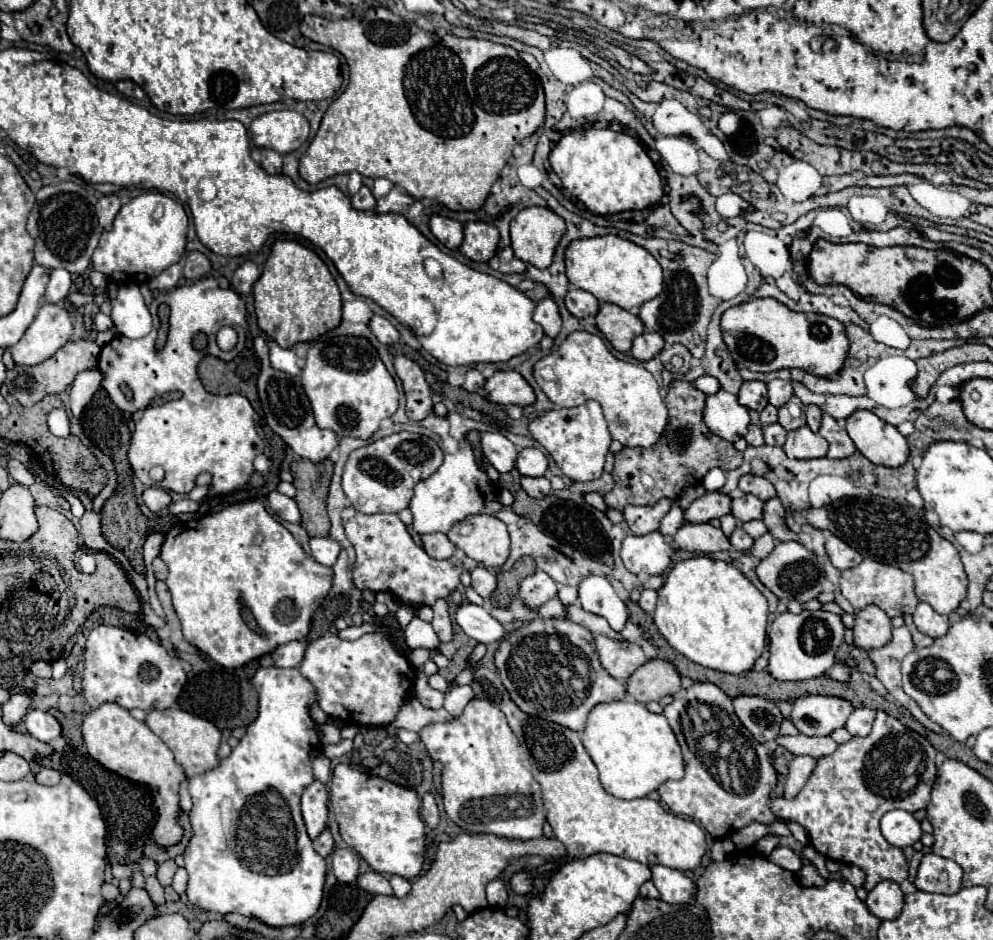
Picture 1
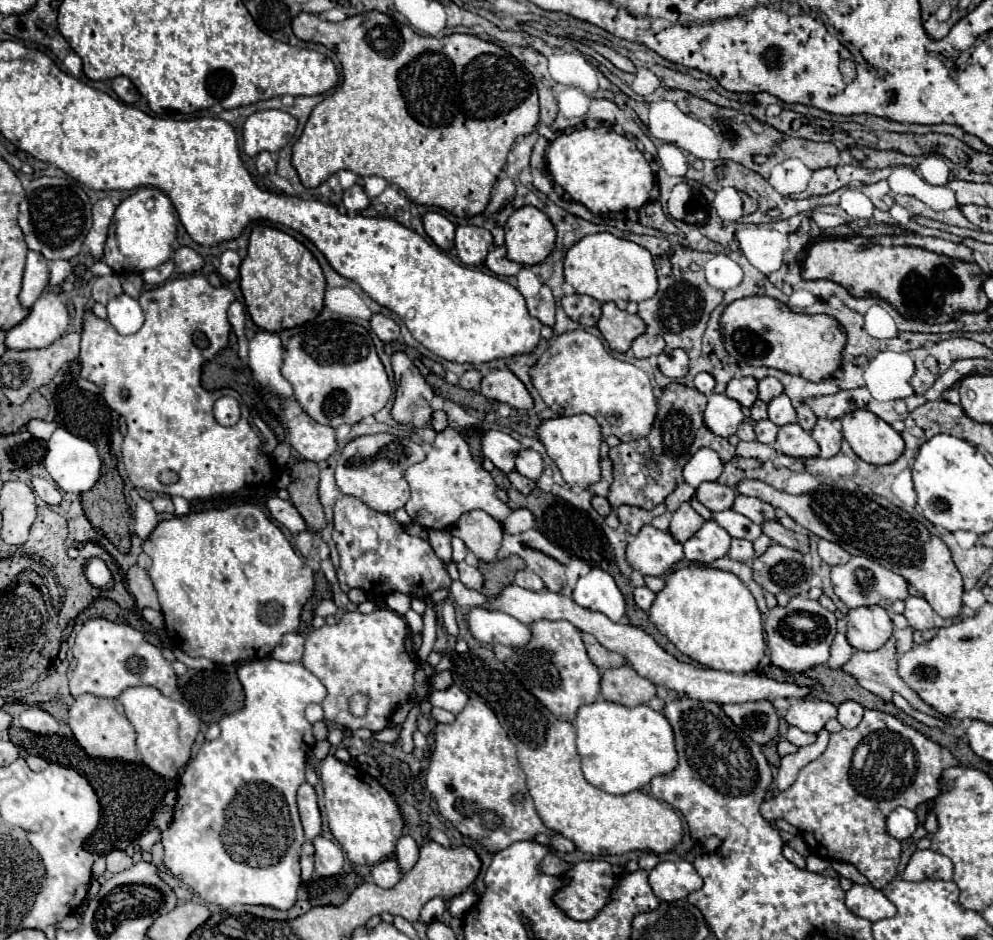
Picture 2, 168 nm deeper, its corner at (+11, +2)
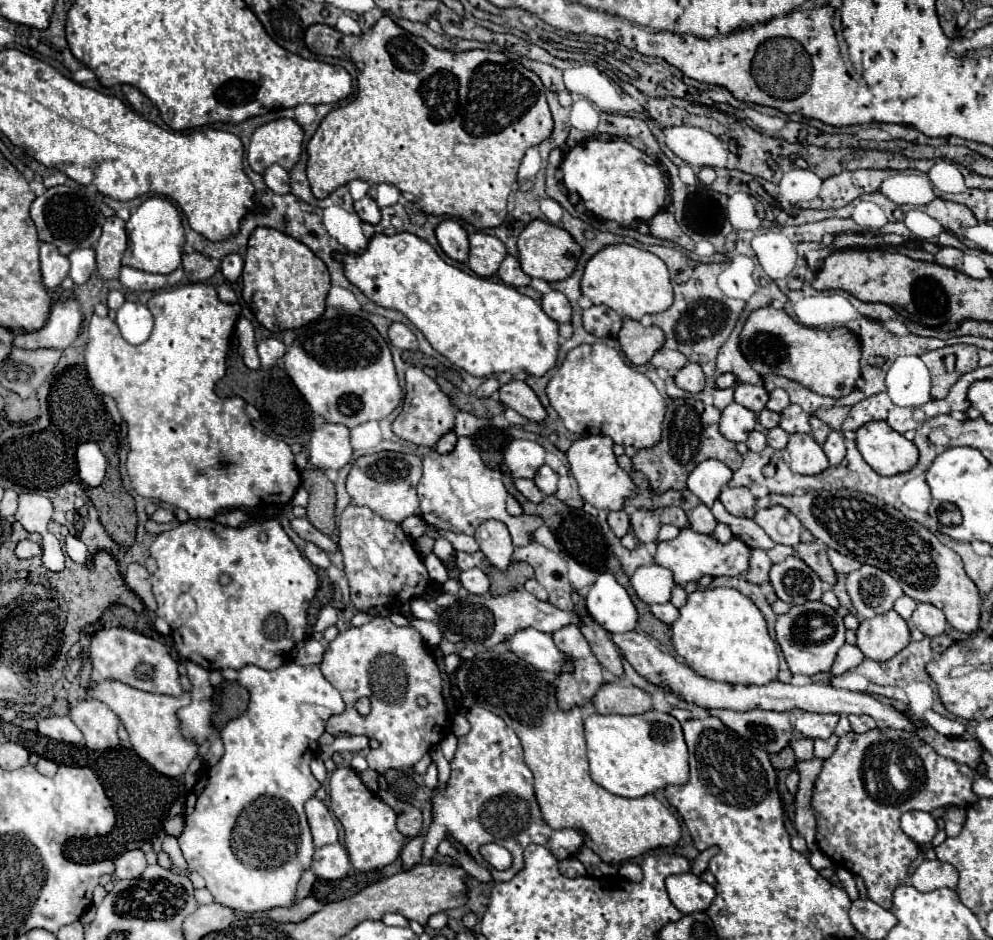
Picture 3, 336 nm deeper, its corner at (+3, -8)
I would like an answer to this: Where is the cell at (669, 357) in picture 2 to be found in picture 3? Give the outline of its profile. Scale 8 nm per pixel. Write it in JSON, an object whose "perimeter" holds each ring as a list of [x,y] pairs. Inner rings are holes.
{"perimeter":[[[685,364],[675,374],[675,384],[685,392],[701,392],[705,386],[705,374],[697,364]]]}

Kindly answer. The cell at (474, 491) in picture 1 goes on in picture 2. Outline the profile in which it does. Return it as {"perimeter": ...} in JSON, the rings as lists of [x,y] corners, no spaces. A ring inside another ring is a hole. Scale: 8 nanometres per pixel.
{"perimeter":[[[445,428],[437,434],[433,444],[427,448],[425,460],[405,470],[405,480],[411,486],[411,500],[405,504],[405,510],[413,522],[423,528],[451,528],[461,514],[471,510],[485,510],[497,522],[503,522],[511,514],[511,508],[495,496],[493,476],[473,460],[467,442],[453,428]]]}

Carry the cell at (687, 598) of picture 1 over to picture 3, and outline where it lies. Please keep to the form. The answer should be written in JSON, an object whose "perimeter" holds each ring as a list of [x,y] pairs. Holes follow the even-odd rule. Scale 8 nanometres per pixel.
{"perimeter":[[[707,588],[695,590],[687,596],[685,606],[679,608],[679,618],[671,624],[671,640],[679,656],[685,658],[687,666],[691,666],[697,674],[729,684],[767,684],[777,678],[779,672],[779,656],[777,642],[769,636],[767,622],[755,602],[733,588]]]}

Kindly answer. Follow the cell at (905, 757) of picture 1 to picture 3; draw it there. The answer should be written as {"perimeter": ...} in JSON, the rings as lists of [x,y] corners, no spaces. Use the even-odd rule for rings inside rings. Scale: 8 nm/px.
{"perimeter":[[[875,728],[863,734],[849,732],[839,738],[837,750],[825,760],[813,788],[815,794],[811,796],[811,806],[817,820],[817,844],[835,866],[843,866],[865,880],[869,898],[873,902],[883,908],[891,908],[893,890],[907,882],[909,866],[919,854],[919,846],[899,828],[899,818],[909,810],[929,812],[939,806],[971,806],[977,800],[973,780],[975,774],[967,764],[939,756],[933,746],[923,742],[915,732],[895,728]]]}

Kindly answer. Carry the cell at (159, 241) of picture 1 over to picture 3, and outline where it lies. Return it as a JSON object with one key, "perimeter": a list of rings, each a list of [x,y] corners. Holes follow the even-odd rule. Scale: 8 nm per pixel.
{"perimeter":[[[153,196],[145,200],[127,220],[127,236],[129,236],[129,246],[121,258],[123,266],[131,266],[143,272],[151,274],[171,274],[181,266],[181,256],[183,256],[183,246],[185,246],[185,230],[181,224],[181,214],[179,210],[171,204],[167,198]]]}

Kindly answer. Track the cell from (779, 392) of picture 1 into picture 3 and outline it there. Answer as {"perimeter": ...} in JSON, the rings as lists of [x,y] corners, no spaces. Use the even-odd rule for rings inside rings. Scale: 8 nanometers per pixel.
{"perimeter":[[[775,388],[771,394],[769,394],[769,402],[767,402],[767,408],[773,410],[773,412],[783,412],[783,408],[787,408],[791,404],[789,400],[789,394],[783,390],[783,388]]]}

